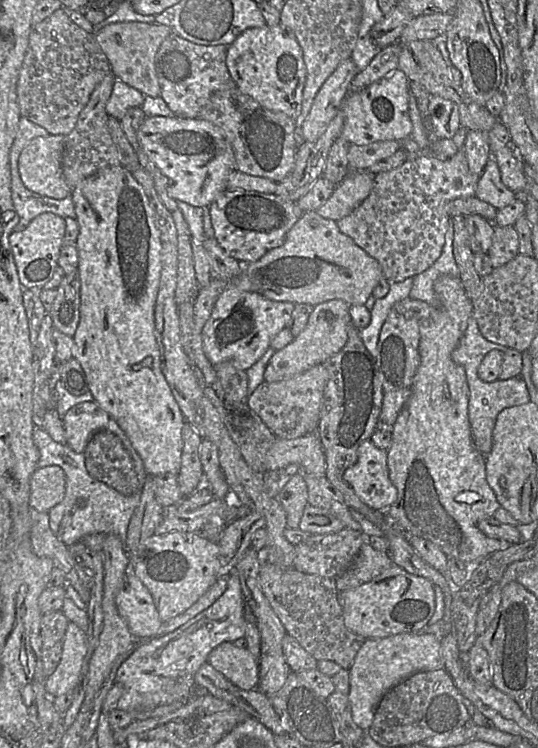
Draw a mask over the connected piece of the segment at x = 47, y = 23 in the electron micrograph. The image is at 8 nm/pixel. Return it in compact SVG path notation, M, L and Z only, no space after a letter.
M58 9L31 30L17 82L21 117L43 127L50 135L66 137L75 128L80 113L96 87L109 73L111 73L110 63L96 41L95 34L77 26L67 15L66 9Z

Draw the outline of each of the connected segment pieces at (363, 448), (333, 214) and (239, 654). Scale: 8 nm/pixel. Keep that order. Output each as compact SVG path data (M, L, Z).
M371 440L359 446L357 461L345 470L343 478L360 500L372 509L387 510L397 499L397 489L389 478L387 450L376 447Z
M370 171L351 172L316 212L335 221L351 214L370 195L374 178Z
M223 642L208 655L207 662L241 690L255 689L259 678L257 658L246 648Z

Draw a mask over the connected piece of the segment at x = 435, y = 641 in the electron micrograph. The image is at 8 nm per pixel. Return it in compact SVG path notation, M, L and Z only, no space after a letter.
M419 632L402 633L386 638L365 640L352 664L349 674L348 701L353 722L366 731L372 724L382 697L395 685L418 673L443 668L441 638Z

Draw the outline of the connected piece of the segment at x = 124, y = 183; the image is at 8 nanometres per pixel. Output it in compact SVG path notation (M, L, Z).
M120 165L104 168L96 174L85 178L71 190L70 197L74 203L75 220L79 227L76 249L79 258L77 273L80 281L80 320L72 336L74 340L72 358L80 363L85 372L89 392L93 395L93 401L115 419L124 430L132 445L143 459L147 474L149 476L157 476L165 473L178 475L183 450L182 430L186 421L173 396L170 385L162 372L162 348L156 337L155 307L162 271L161 241L149 198L142 185L133 177L132 173Z

